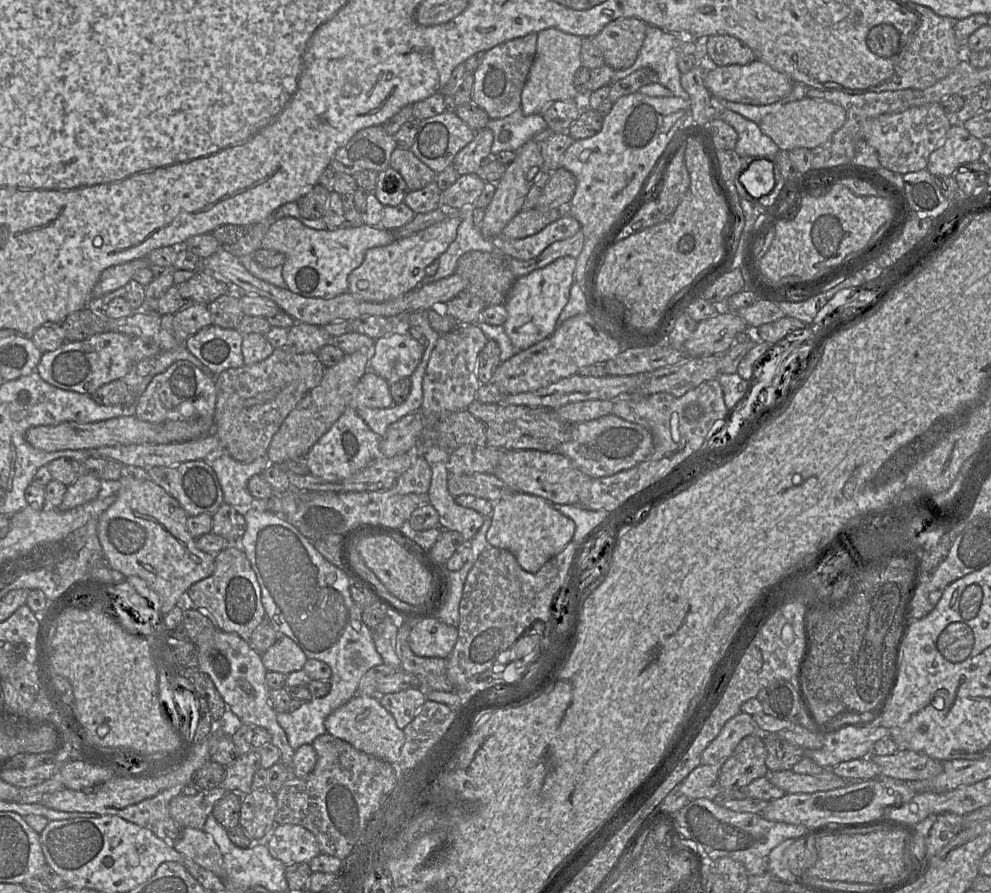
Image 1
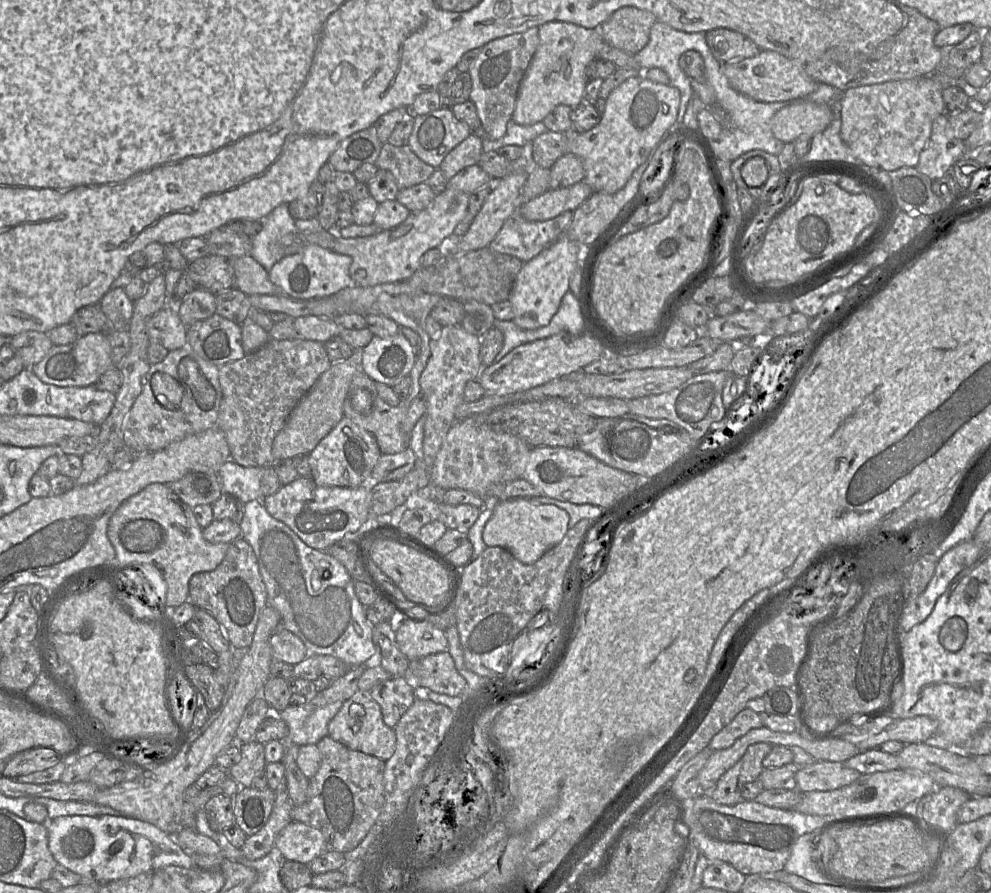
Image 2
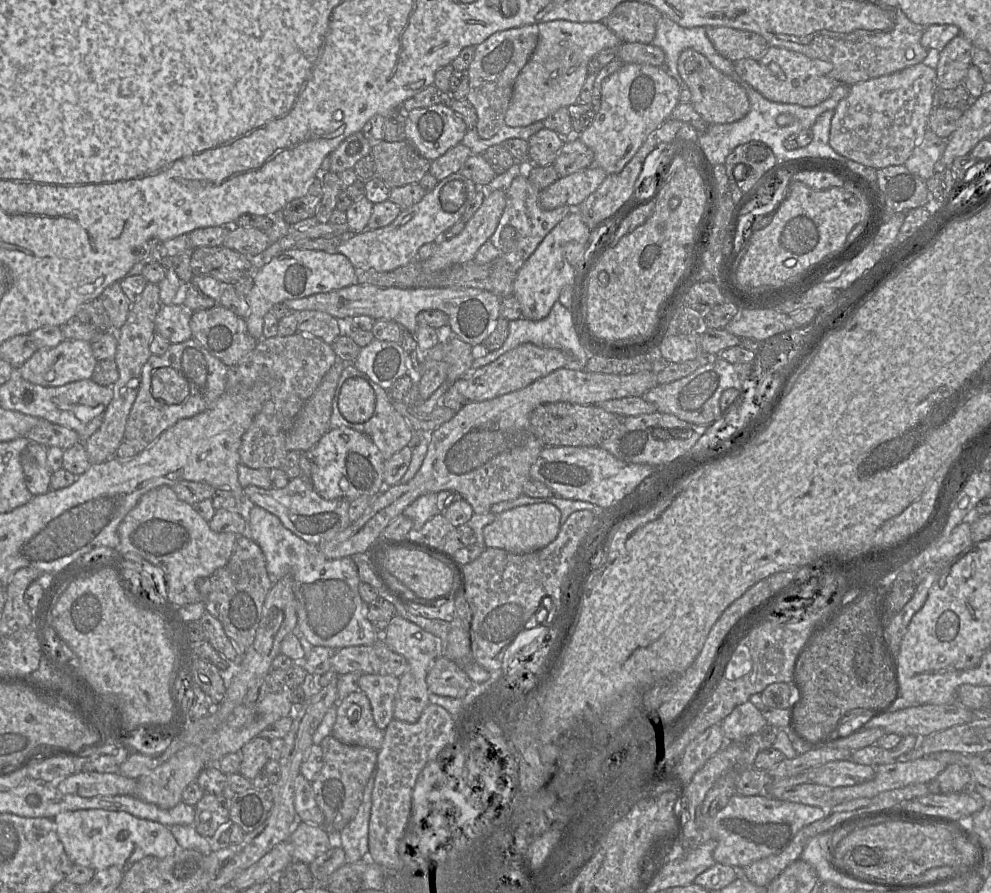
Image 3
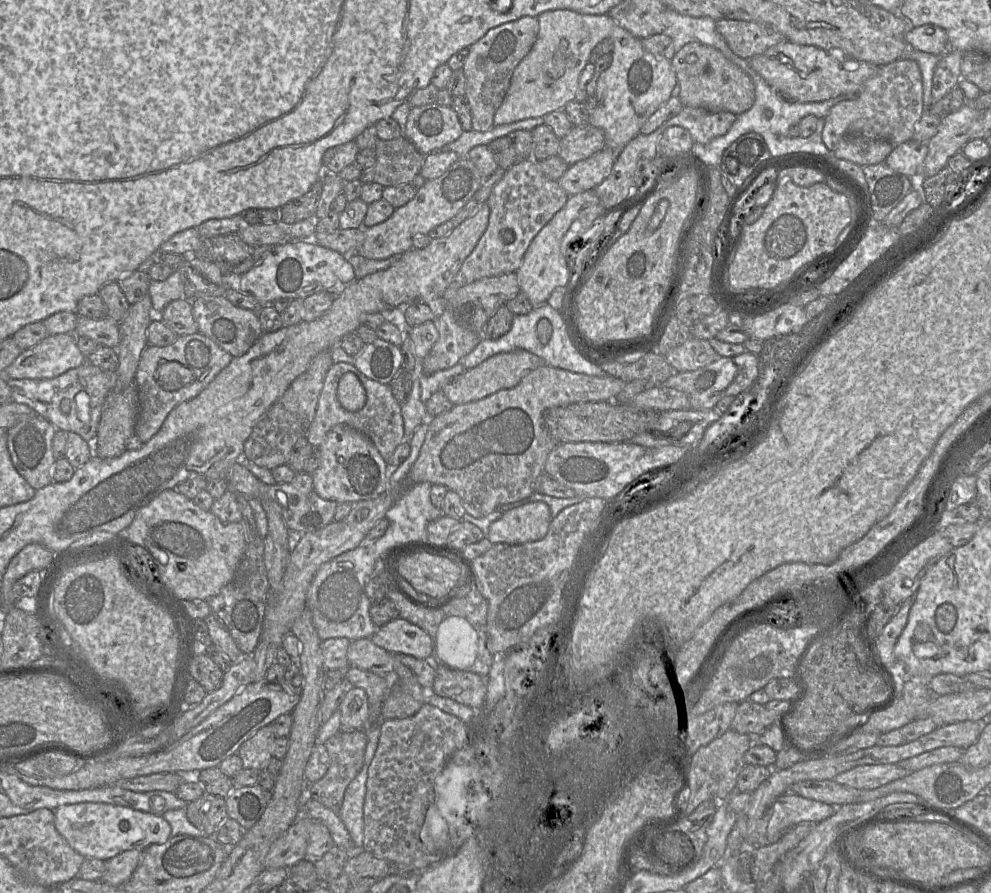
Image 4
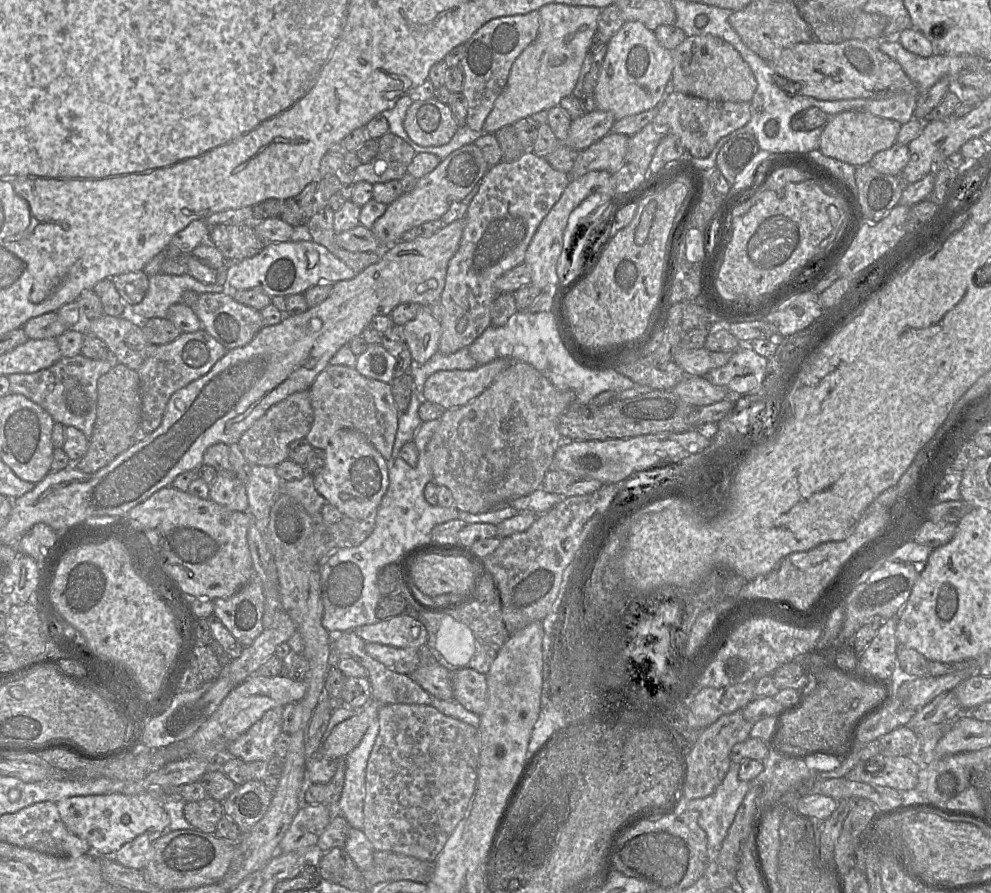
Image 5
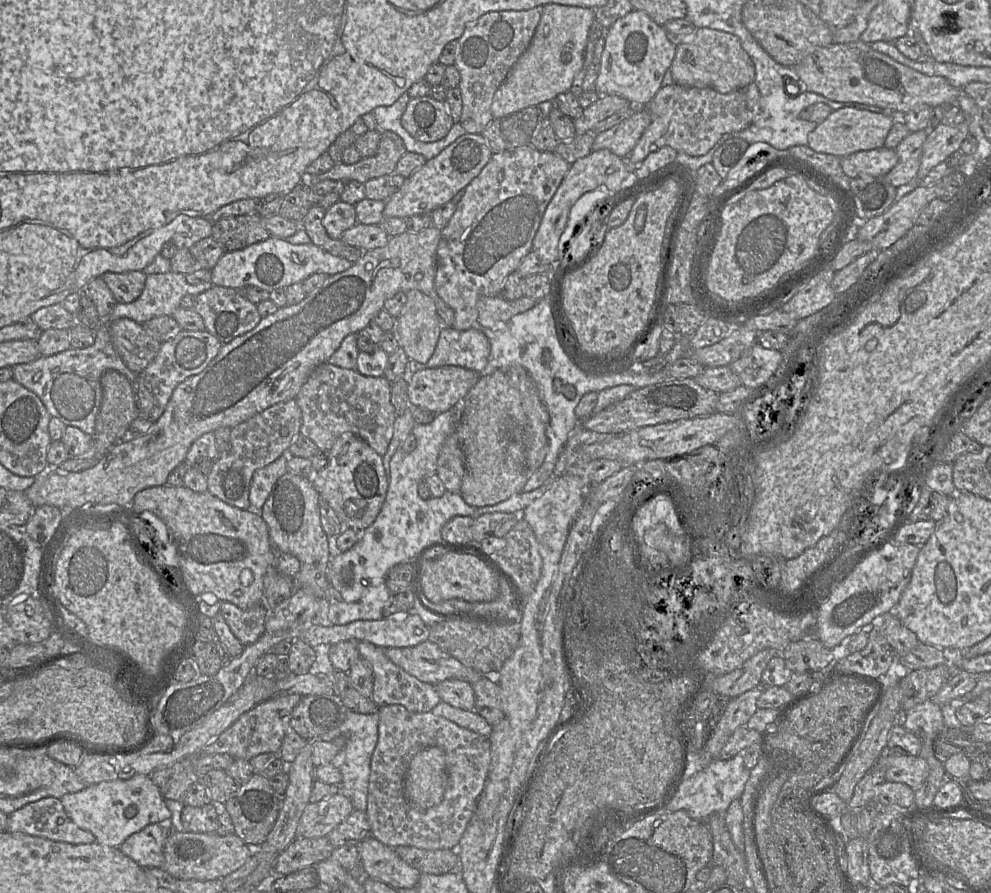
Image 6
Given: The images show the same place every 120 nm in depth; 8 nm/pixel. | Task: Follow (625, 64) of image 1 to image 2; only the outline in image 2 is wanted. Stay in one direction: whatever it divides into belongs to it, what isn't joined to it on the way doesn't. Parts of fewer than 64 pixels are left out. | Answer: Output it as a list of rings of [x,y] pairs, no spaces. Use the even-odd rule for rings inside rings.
[[[625,6],[616,10],[595,30],[605,43],[635,55],[648,44],[656,21],[656,16],[650,11]]]

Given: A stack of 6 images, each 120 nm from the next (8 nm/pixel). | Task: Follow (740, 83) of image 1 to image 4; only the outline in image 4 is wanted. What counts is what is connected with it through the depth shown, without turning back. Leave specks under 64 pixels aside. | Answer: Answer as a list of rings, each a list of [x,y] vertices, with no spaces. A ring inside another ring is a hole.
[[[790,41],[781,42],[764,53],[749,59],[750,66],[782,97],[793,102],[823,102],[847,93],[857,93],[860,87],[879,70],[879,66],[846,57],[840,49],[823,50],[812,45],[800,45]]]

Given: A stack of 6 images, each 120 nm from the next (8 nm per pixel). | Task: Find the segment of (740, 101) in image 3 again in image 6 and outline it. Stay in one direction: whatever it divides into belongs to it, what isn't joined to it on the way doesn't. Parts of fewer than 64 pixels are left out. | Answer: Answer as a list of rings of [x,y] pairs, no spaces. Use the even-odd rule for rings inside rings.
[[[699,28],[685,43],[677,46],[671,65],[674,83],[688,87],[710,87],[727,94],[755,82],[755,67],[739,38],[711,28]]]

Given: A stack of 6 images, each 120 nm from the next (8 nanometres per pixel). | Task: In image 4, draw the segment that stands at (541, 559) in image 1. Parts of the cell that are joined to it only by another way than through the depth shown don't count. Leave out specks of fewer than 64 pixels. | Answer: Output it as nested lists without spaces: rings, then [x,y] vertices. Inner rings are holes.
[[[545,502],[528,503],[503,513],[500,519],[490,525],[487,538],[492,544],[519,545],[538,541],[546,536],[551,521],[550,508]]]

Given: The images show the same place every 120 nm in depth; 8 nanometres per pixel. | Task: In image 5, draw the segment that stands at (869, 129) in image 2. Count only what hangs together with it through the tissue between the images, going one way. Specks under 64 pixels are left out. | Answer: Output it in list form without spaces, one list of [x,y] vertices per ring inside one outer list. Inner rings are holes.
[[[906,93],[883,99],[866,99],[863,111],[905,124],[914,116],[917,98]]]

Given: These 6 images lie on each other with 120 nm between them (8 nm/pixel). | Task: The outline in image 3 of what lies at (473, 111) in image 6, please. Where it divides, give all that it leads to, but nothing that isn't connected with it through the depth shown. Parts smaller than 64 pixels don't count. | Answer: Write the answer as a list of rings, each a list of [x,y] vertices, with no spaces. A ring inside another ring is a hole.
[[[534,23],[496,32],[476,46],[473,60],[467,69],[469,91],[466,99],[476,110],[476,130],[481,138],[492,138],[506,125],[504,118],[511,102],[516,78],[533,54],[538,37],[539,26]]]

